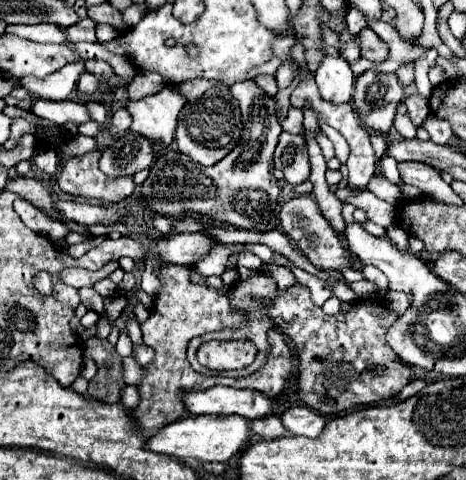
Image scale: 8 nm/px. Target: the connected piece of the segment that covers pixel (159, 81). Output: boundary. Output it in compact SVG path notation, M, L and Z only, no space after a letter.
M142 71L134 77L132 83L126 85L126 101L136 101L136 99L144 99L148 95L156 95L164 89L164 79L156 73L148 73Z

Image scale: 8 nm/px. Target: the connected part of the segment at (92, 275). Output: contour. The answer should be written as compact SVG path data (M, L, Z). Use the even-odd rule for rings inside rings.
M110 261L108 265L104 265L98 271L86 271L86 269L68 267L68 269L60 271L60 281L66 283L66 285L70 285L70 287L76 287L76 289L94 287L94 283L98 283L100 279L106 279L116 269L118 269L118 261Z

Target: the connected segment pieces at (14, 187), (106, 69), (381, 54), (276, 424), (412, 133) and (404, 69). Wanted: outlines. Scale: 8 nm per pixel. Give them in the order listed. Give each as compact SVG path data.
M14 177L14 179L8 181L6 189L14 191L16 195L20 195L22 199L26 199L34 207L38 207L40 211L44 207L52 207L52 203L54 203L52 197L50 197L50 193L46 191L46 187L40 181L32 179L32 177Z
M86 61L86 71L88 73L94 73L96 77L100 77L100 75L114 77L116 75L114 69L110 67L110 63L106 63L106 61Z
M364 29L360 33L360 47L362 47L362 57L366 57L370 61L388 59L388 45L372 29Z
M268 415L268 419L252 419L250 423L252 423L252 433L260 435L262 439L276 439L290 435L276 415Z
M404 103L398 105L396 119L394 119L394 127L396 127L396 131L398 131L404 139L414 139L414 137L416 137L416 127L414 127L414 123L410 121Z
M414 63L402 65L402 67L396 71L396 77L398 77L398 81L400 81L404 87L408 87L408 85L414 81Z

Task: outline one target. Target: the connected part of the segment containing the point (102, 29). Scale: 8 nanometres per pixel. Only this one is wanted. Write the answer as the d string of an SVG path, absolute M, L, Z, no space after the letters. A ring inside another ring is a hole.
M100 23L100 25L96 25L96 37L98 37L98 41L106 43L106 41L114 39L116 35L118 35L118 31L116 31L112 25L108 25L108 23Z

